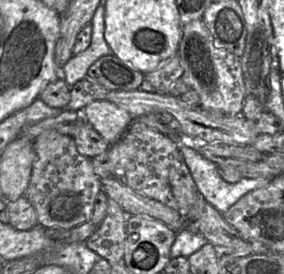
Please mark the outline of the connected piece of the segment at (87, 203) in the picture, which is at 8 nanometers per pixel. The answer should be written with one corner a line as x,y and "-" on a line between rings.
56,130
41,133
33,144
36,159
25,196
36,211
38,224
45,229
72,229
89,222
95,199
102,190
91,159
78,152
71,136

